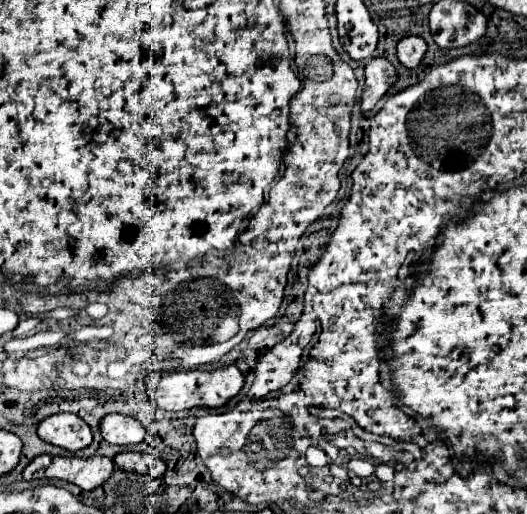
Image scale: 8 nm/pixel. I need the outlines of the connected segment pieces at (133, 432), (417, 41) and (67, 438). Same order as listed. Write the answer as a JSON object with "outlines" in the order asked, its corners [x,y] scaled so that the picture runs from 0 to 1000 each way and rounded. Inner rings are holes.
{"outlines":[[[[201,805],[190,817],[190,844],[205,864],[262,864],[273,856],[277,837],[266,817],[231,805]]],[[[770,70],[755,82],[755,117],[770,132],[789,132],[808,105],[808,82],[797,70]]],[[[102,805],[83,813],[83,821],[72,825],[72,848],[133,879],[156,875],[175,860],[171,829],[144,805]]]]}

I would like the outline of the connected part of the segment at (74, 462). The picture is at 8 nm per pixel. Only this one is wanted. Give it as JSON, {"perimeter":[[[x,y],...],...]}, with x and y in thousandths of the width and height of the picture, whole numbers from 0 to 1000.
{"perimeter":[[[72,887],[46,911],[46,934],[110,930],[152,946],[156,953],[175,953],[213,926],[216,903],[201,887],[144,891],[144,887]]]}

